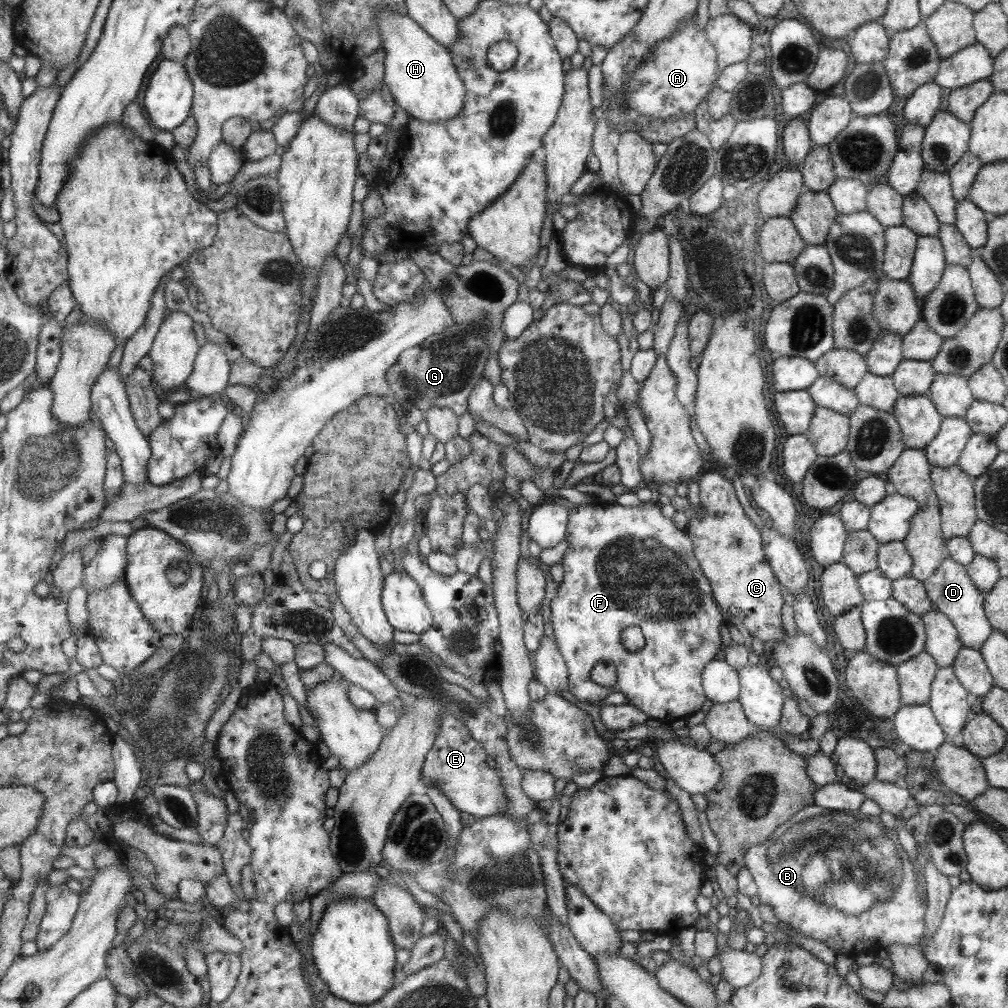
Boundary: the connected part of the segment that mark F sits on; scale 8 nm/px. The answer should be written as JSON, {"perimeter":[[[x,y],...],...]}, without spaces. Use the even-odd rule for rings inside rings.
{"perimeter":[[[648,502],[640,507],[624,508],[618,504],[586,504],[574,508],[569,515],[567,526],[566,542],[568,547],[564,552],[561,562],[564,568],[564,581],[560,584],[558,595],[551,601],[551,624],[554,630],[554,638],[560,647],[560,652],[568,667],[567,690],[578,700],[588,704],[598,705],[612,692],[623,692],[628,697],[628,704],[640,710],[642,714],[648,714],[651,719],[658,719],[670,723],[678,718],[691,716],[701,710],[702,704],[706,702],[707,696],[702,686],[702,673],[704,667],[716,658],[716,650],[722,646],[720,638],[720,626],[724,624],[722,614],[718,612],[718,606],[712,600],[712,587],[708,584],[706,576],[700,570],[698,560],[694,556],[693,544],[688,540],[685,531],[678,530],[673,520],[662,515],[660,504]],[[629,626],[639,626],[645,636],[645,647],[634,654],[628,652],[621,643],[621,632]],[[596,663],[612,663],[617,668],[617,683],[611,687],[604,687],[590,680],[590,671]]]}

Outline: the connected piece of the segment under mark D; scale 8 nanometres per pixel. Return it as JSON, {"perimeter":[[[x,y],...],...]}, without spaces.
{"perimeter":[[[948,556],[942,562],[941,569],[924,583],[934,609],[942,611],[953,621],[963,646],[980,651],[994,630],[988,615],[984,614],[984,596],[978,592],[979,588],[974,586],[975,582],[968,576],[967,568]]]}

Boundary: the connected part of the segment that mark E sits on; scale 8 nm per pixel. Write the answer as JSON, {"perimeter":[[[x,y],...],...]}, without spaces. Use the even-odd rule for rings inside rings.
{"perimeter":[[[448,715],[442,717],[441,732],[427,754],[423,778],[429,778],[433,786],[456,807],[456,810],[472,814],[477,819],[505,811],[505,789],[501,787],[500,774],[485,762],[485,747],[473,737],[469,727],[461,719]]]}

